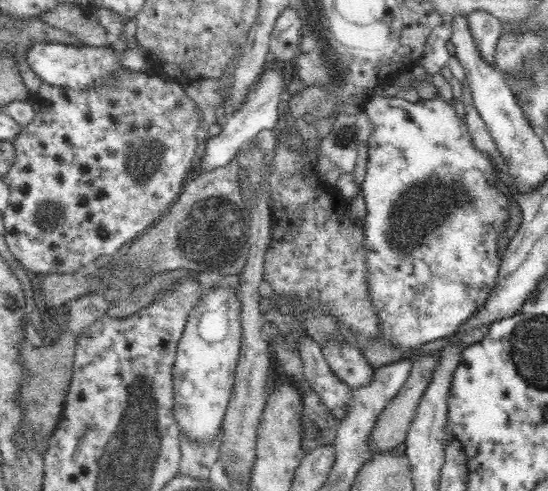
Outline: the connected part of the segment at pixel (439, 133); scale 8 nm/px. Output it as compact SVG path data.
M402 95L395 97L372 96L364 104L364 110L368 119L372 121L372 132L368 138L368 162L364 182L361 184L363 197L365 198L367 213L363 221L364 241L366 241L366 279L368 279L368 291L370 299L378 309L378 327L384 343L392 347L402 347L406 356L400 359L411 359L411 356L422 348L426 342L432 342L439 338L454 335L457 330L477 310L480 310L486 299L492 294L493 286L498 278L501 258L498 255L498 239L500 232L505 230L508 222L508 197L514 201L512 195L506 192L506 188L498 190L494 185L497 182L504 184L500 175L497 175L498 168L490 163L488 154L480 153L472 141L466 123L458 117L453 102L448 103L438 97L432 99L419 99L417 102L410 102Z

